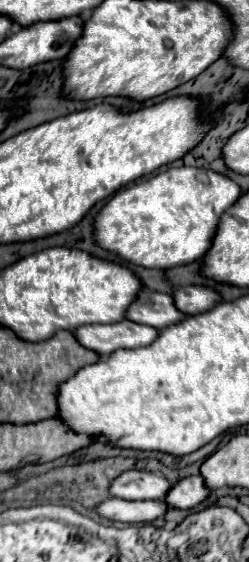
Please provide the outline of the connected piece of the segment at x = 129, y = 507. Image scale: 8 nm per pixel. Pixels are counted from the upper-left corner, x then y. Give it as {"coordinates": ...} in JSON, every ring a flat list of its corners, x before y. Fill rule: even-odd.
{"coordinates":[[106,499,100,503,98,513,112,521,122,523,152,523,158,517,164,517,172,507,164,501,128,501,128,499]]}

